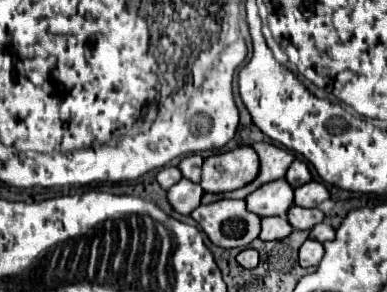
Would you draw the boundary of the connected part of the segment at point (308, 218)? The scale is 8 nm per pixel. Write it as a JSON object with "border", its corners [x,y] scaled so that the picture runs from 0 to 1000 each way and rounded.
{"border":[[[755,702],[744,723],[744,757],[760,784],[806,784],[811,771],[832,764],[842,743],[827,716],[786,716],[786,709],[765,709]]]}

